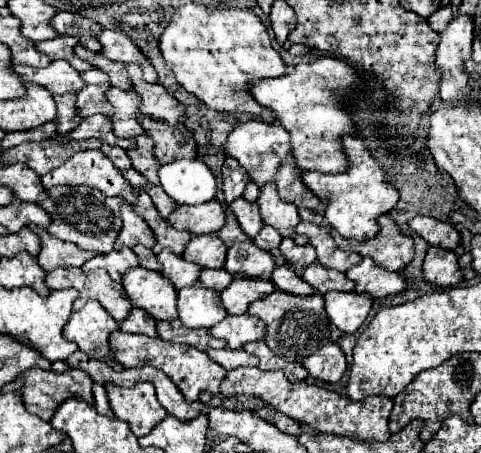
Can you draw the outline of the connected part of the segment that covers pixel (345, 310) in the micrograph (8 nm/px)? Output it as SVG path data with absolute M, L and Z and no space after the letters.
M329 291L323 297L331 323L347 333L355 333L371 311L371 297L365 293Z

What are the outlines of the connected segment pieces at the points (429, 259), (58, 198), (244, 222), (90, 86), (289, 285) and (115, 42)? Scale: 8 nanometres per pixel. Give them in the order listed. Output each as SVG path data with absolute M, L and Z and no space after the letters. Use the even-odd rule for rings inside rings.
M429 247L423 263L423 275L427 283L439 287L455 287L459 281L463 281L463 271L457 263L455 253L441 247ZM455 273L457 273L457 281L455 281Z
M51 187L47 189L49 197L41 201L39 205L51 215L53 223L47 227L49 233L63 241L71 241L81 249L93 251L93 253L109 253L113 251L113 245L117 241L117 235L121 231L121 197L107 197L97 189L91 187Z
M239 197L237 201L231 203L231 209L233 209L233 213L237 215L241 229L243 229L251 239L263 229L265 223L263 223L263 219L261 219L261 215L259 215L257 203L249 203L249 201L245 201L243 197Z
M101 69L85 71L81 77L85 81L85 89L81 89L77 93L77 111L79 111L79 115L81 117L89 117L89 115L101 113L101 115L111 117L113 115L113 107L111 107L111 103L105 97L105 93L111 87L109 77Z
M285 263L281 267L275 267L275 271L271 275L271 281L277 289L287 291L287 293L295 293L295 295L313 295L313 293L317 293L307 281L303 281L295 273L293 265L289 265L289 263Z
M105 29L99 37L97 37L103 45L101 55L105 55L111 61L121 61L121 63L137 63L139 67L143 67L145 71L145 79L149 83L157 83L157 73L153 71L151 61L139 51L139 47L129 41L129 37L121 31L109 31Z

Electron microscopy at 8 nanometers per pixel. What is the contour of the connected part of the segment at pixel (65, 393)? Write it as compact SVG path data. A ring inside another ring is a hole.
M31 369L29 373L23 375L23 401L29 413L51 421L53 413L57 407L71 397L71 385L79 383L83 387L83 399L93 405L93 381L91 377L81 371L81 369L69 369L65 373L55 373L55 371L43 371L43 369Z

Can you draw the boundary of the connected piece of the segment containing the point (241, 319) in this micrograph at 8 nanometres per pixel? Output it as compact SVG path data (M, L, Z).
M227 315L221 323L211 327L209 333L217 339L225 339L231 349L243 349L245 343L265 337L265 323L251 315Z

